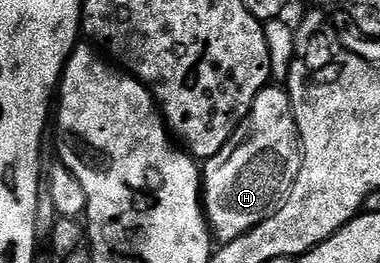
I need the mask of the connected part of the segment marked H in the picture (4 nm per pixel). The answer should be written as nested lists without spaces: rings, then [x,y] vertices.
[[[265,86],[254,98],[248,118],[232,139],[202,164],[202,203],[208,218],[208,227],[217,241],[236,240],[260,225],[266,218],[277,215],[286,197],[292,193],[298,178],[302,149],[300,131],[296,129],[296,119],[292,113],[292,103],[283,87]]]

